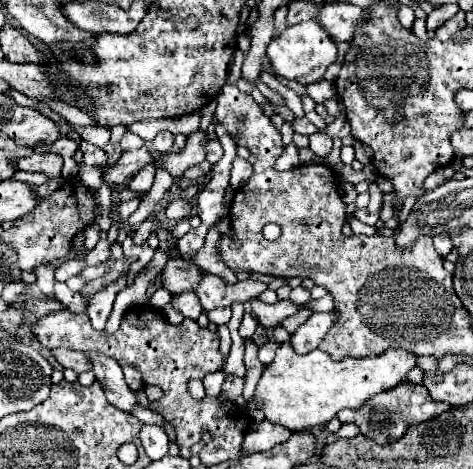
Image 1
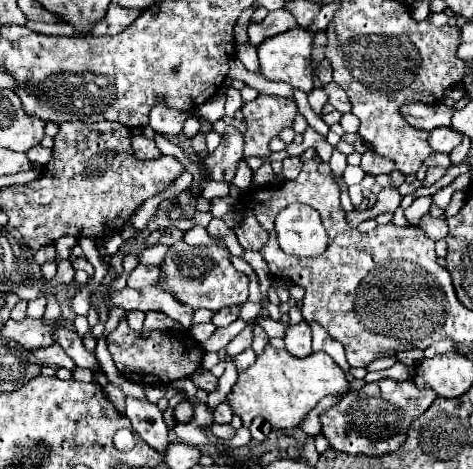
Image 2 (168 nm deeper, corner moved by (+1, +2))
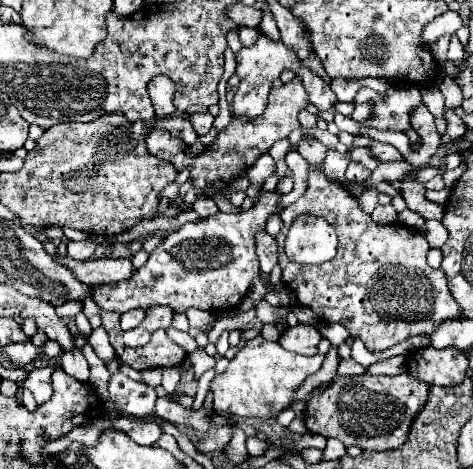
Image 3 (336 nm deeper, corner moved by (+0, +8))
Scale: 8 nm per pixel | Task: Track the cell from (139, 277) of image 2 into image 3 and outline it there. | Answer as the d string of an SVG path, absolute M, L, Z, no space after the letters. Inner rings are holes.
M55 256L55 260L63 262L63 266L69 266L79 280L85 284L97 286L97 284L109 284L109 282L121 282L121 280L131 280L135 274L135 266L131 264L131 258L99 258L99 260L85 260L77 262L69 256Z

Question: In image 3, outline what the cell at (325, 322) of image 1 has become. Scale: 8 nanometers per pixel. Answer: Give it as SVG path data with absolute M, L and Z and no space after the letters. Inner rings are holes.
M299 322L293 328L287 328L281 338L279 344L295 354L305 354L305 356L313 356L317 354L317 346L319 346L321 334L317 328L313 328L311 324L303 324Z

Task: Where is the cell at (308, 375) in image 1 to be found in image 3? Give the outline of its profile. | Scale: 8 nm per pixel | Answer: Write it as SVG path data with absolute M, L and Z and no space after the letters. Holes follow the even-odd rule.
M263 336L249 340L229 362L227 370L211 380L213 390L213 408L215 412L229 412L237 418L277 418L283 410L287 410L293 402L297 388L307 380L307 376L315 374L325 362L323 354L315 356L299 356L293 352L283 350L279 342L267 342Z

